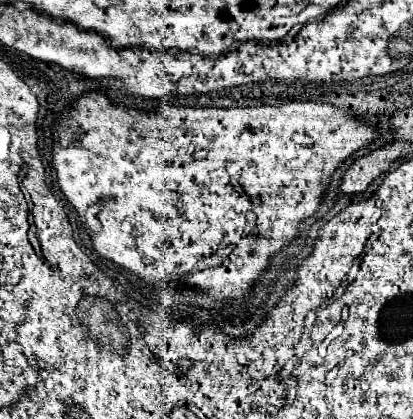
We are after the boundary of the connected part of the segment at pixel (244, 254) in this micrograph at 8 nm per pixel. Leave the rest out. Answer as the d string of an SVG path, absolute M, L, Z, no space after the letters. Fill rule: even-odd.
M91 92L91 94L81 96L75 102L75 106L63 114L63 122L57 128L53 128L52 165L57 174L59 186L61 186L63 194L67 196L67 200L77 208L77 212L85 212L83 215L85 228L93 240L95 250L101 256L105 256L105 258L113 260L115 264L123 266L125 270L137 274L144 283L157 287L158 293L162 292L164 288L173 290L179 284L187 284L187 286L197 286L205 292L211 292L217 300L223 300L223 302L237 300L241 304L247 298L249 286L259 278L261 270L267 266L269 256L279 252L285 244L289 244L295 238L297 224L301 220L305 220L317 212L325 186L327 186L331 174L335 172L335 168L345 158L349 158L355 150L363 148L365 144L369 144L375 138L377 138L375 130L371 126L355 120L353 112L333 112L333 106L319 104L319 102L291 102L291 104L283 104L283 106L259 106L259 108L165 106L157 112L143 112L143 110L113 106L103 94ZM249 210L257 210L257 230L253 234L245 232L247 220L243 216Z

